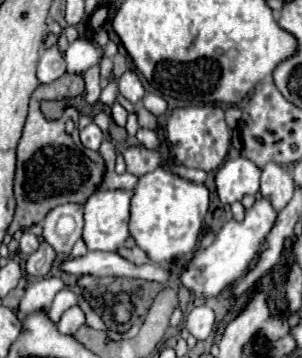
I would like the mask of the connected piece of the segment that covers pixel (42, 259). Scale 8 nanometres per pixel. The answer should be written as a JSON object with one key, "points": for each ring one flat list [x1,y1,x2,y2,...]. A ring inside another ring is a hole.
{"points":[[42,241,38,251,28,255,28,259,26,259,26,273,34,275,34,277,44,277,50,271,54,259,56,259,56,251,46,241]]}

